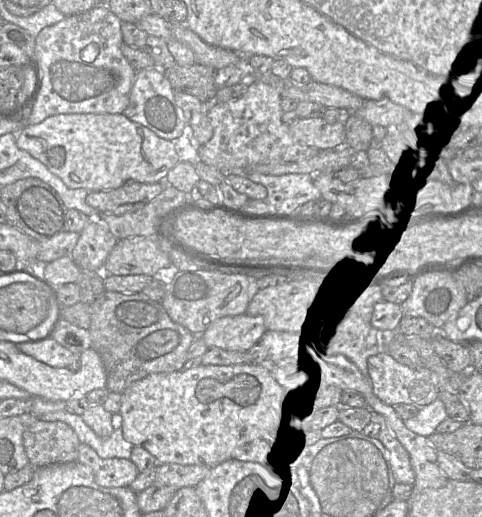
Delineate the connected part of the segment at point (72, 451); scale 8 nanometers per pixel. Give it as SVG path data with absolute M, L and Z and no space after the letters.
M37 419L24 431L23 445L30 465L40 468L76 461L80 441L68 424Z

